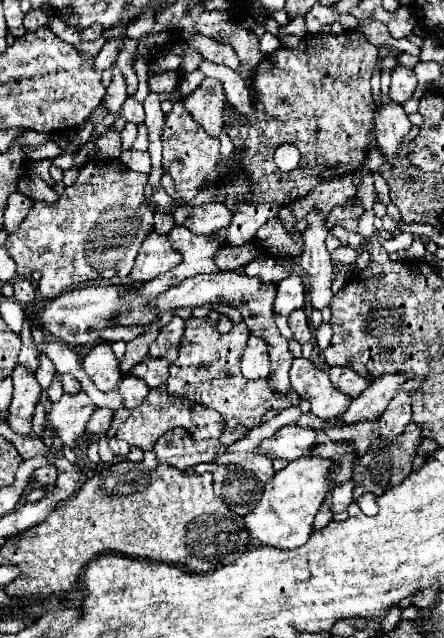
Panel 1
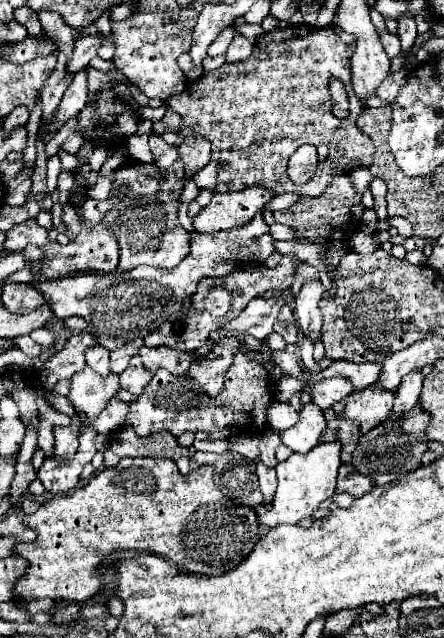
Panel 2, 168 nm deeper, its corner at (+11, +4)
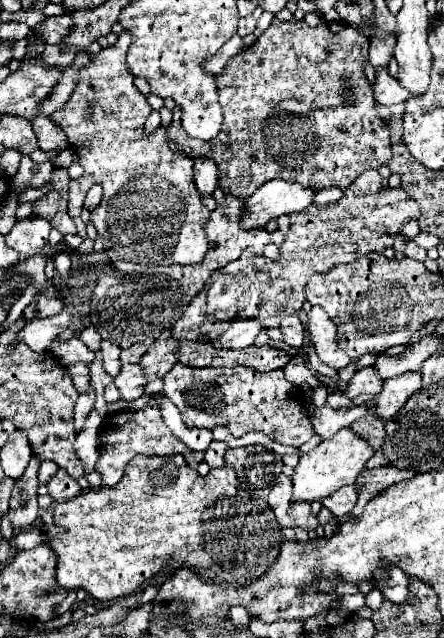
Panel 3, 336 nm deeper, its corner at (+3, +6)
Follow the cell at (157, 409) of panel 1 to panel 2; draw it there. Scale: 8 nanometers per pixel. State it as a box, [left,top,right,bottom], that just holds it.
[122,351,272,437]

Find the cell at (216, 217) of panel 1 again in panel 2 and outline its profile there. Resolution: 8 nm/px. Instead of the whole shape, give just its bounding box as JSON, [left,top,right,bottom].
[192,187,272,233]

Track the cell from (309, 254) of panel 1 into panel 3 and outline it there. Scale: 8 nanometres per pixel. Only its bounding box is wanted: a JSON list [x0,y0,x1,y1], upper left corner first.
[308,307,350,371]

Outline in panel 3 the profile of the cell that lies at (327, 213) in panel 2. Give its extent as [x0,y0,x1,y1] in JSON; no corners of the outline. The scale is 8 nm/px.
[174,177,420,341]

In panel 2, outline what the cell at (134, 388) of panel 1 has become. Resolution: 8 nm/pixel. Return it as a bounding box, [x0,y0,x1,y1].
[120,357,152,397]

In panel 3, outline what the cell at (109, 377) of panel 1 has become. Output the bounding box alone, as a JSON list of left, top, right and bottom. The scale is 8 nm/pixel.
[102,341,120,375]

